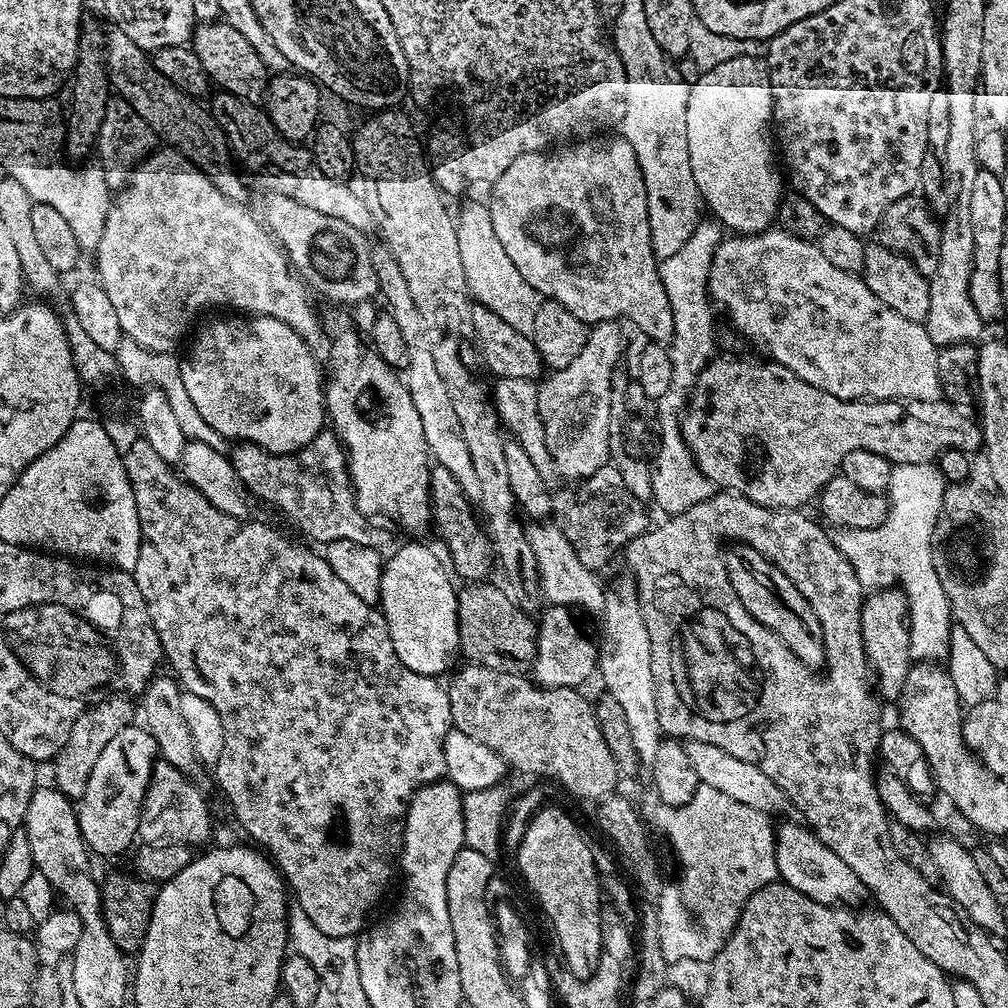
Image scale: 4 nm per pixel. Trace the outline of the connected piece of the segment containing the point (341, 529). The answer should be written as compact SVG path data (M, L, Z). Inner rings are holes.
M322 430L306 446L287 454L265 452L257 444L243 442L233 443L231 447L232 466L245 489L255 499L257 496L277 508L302 535L317 540L317 545L345 540L358 542L358 546L380 548L387 542L387 530L375 528L356 506L356 493L348 476L348 458L335 432Z

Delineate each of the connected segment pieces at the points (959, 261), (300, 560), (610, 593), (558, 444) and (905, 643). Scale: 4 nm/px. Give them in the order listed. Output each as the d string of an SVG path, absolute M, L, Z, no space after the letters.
M970 236L964 238L941 239L938 269L929 277L928 293L930 305L927 318L922 322L927 332L927 338L936 347L969 343L982 334L983 320L974 310L969 298L969 275L972 273L973 240Z
M131 443L127 445L123 457L140 519L140 549L134 575L144 599L144 611L158 634L167 663L172 663L171 671L183 691L206 698L206 702L218 710L218 718L222 718L224 745L222 758L218 758L214 766L216 784L224 791L237 822L248 831L250 839L257 840L252 842L259 845L276 865L287 891L294 900L296 895L295 903L306 910L306 918L310 918L322 934L330 934L330 938L355 937L369 923L368 915L372 907L383 898L392 880L392 871L397 871L400 849L404 846L404 816L408 813L412 795L425 784L445 779L444 743L446 734L453 731L448 689L443 683L439 684L441 681L437 677L414 673L403 665L395 653L381 609L362 602L362 598L358 598L358 594L354 594L354 590L350 590L350 586L346 586L346 582L330 570L323 555L316 553L315 556L310 549L287 540L274 528L267 528L264 524L247 524L247 519L222 514L164 460L160 468L156 468L156 476L152 476L152 460L148 460L148 456Z
M625 578L607 589L603 616L604 648L602 644L603 655L598 660L598 676L604 679L603 691L614 694L626 713L631 741L634 742L634 750L638 750L641 765L651 766L662 733L658 722L658 702L654 698L654 674L650 670L650 634L646 634L635 580Z
M615 319L601 320L599 324L589 327L586 346L582 346L582 354L570 362L570 366L557 368L552 377L543 385L539 385L536 394L536 409L540 415L540 425L544 428L544 441L549 457L556 459L556 468L568 480L583 482L604 464L609 463L610 431L610 380L611 374L617 371L620 351L624 348L624 336L616 325Z
M899 587L881 588L873 591L865 599L860 613L862 614L862 642L864 643L871 675L874 677L875 691L881 701L899 701L900 691L906 682L906 674L913 663L912 655L910 654L910 640L908 638L908 600L904 597L904 593Z

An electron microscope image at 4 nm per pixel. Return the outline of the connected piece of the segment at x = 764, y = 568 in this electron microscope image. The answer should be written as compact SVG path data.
M733 543L732 548L723 553L724 565L728 571L728 577L732 583L732 589L738 594L742 606L762 626L766 626L785 644L806 667L820 670L824 663L824 639L822 638L822 626L814 614L814 610L802 598L802 594L778 570L772 565L771 560L758 554L756 550L745 544Z

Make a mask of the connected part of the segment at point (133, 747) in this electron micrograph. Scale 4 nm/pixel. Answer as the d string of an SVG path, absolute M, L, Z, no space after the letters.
M129 726L118 730L118 734L110 738L106 750L98 754L98 762L94 762L94 774L90 774L86 794L78 804L81 838L96 856L116 856L128 847L133 847L132 839L137 839L140 830L140 807L144 804L144 795L152 777L152 766L157 760L154 738L142 726Z

